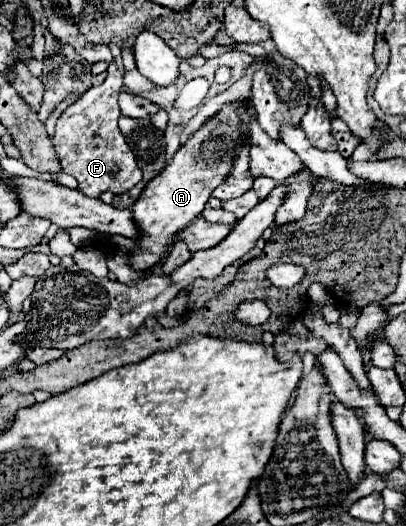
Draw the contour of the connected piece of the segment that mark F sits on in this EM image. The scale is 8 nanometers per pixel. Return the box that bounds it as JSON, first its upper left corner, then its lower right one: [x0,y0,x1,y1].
[53,60,141,198]

